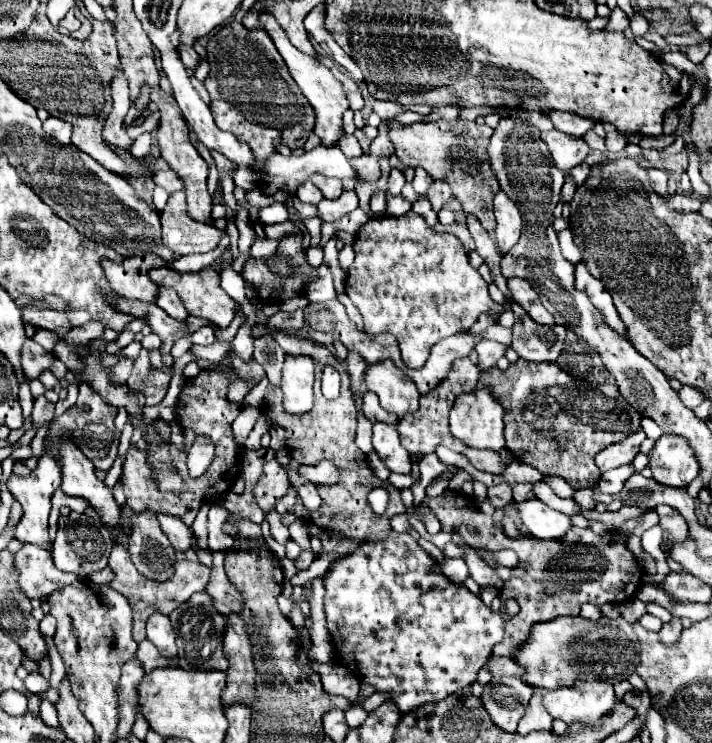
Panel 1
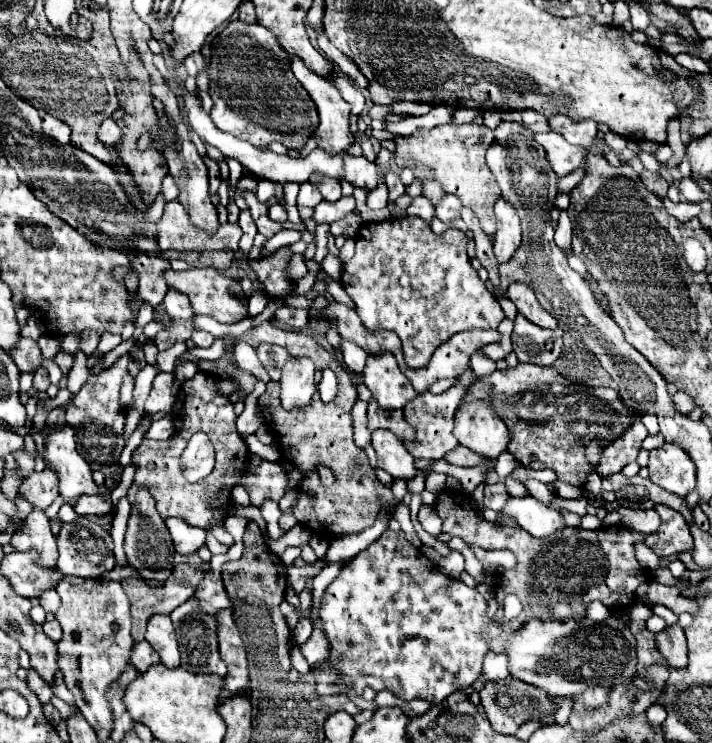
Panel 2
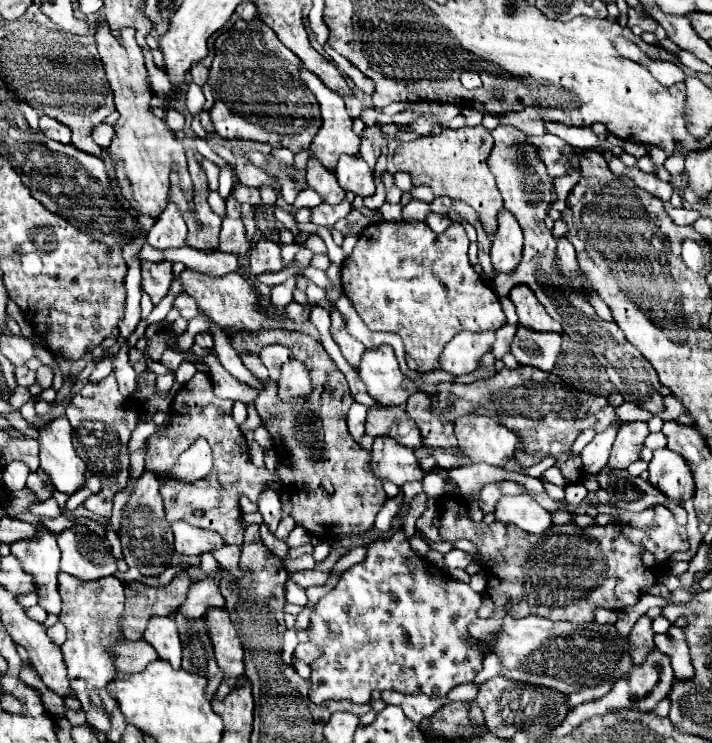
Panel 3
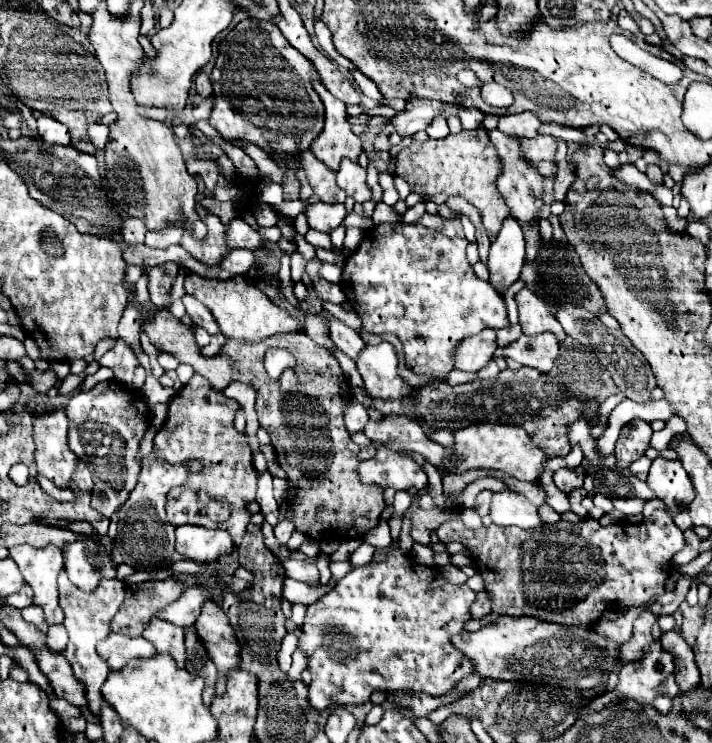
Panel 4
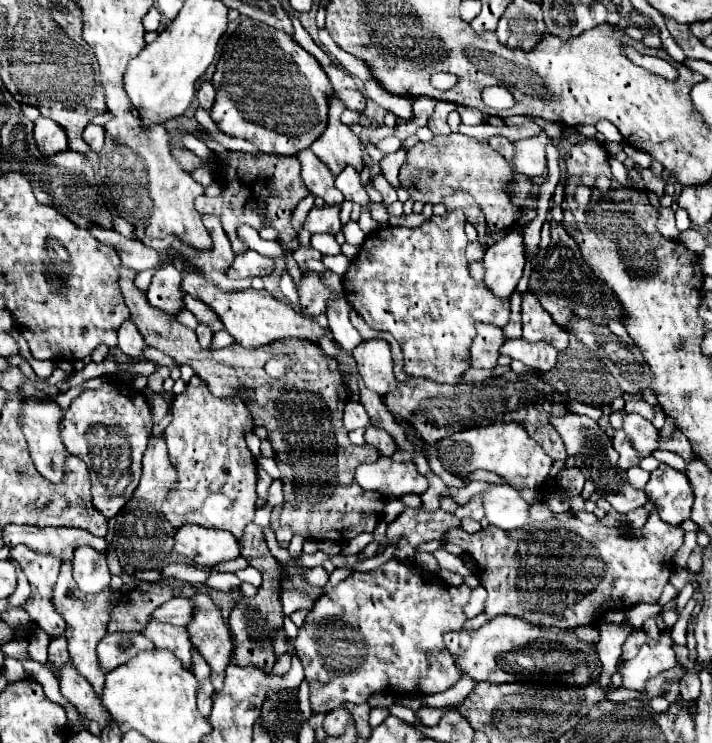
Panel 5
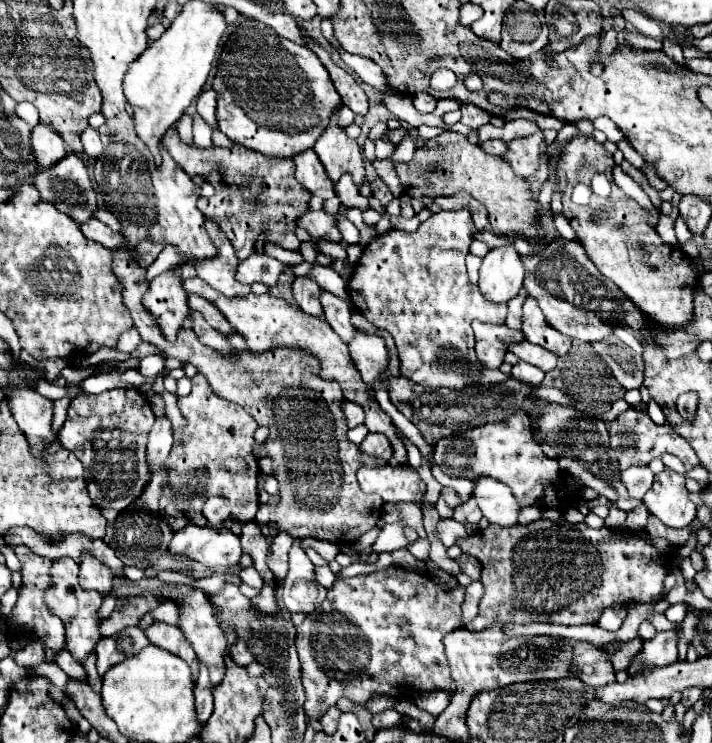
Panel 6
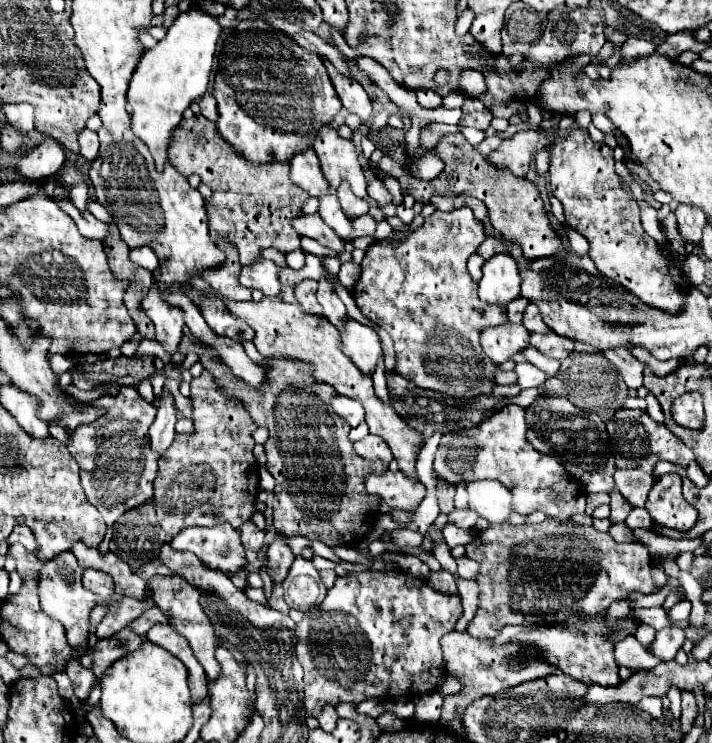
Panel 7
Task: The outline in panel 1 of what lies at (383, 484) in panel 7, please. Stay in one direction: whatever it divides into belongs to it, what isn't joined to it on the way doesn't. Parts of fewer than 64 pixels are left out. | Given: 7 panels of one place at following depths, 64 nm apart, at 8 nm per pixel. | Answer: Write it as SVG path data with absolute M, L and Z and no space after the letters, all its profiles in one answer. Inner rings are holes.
M376 422L374 424L374 438L372 438L374 450L380 456L380 460L398 474L410 472L410 454L400 444L400 434L394 424Z

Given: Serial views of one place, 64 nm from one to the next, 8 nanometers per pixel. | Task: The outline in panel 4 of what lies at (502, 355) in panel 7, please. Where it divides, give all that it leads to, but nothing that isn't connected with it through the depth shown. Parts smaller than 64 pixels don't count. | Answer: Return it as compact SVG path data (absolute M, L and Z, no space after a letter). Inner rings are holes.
M484 330L476 336L462 338L452 350L454 368L462 372L476 372L490 362L494 350L496 350L494 330Z

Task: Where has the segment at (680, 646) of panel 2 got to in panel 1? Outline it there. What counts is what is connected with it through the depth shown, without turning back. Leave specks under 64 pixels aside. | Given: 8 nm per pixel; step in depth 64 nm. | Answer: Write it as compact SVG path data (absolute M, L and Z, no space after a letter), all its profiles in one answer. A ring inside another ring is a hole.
M672 618L670 622L662 624L662 630L658 632L658 636L660 636L660 640L664 640L664 644L674 644L676 636L680 636L680 632L682 632L680 618Z

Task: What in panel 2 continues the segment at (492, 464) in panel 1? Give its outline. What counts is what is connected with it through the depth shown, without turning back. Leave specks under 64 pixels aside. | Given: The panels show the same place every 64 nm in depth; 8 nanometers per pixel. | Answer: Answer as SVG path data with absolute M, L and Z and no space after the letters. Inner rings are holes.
M456 446L450 454L444 456L446 462L450 464L456 464L456 466L486 466L488 470L494 470L496 462L494 460L488 460L488 458L480 458L476 454L472 454L468 448L464 446Z

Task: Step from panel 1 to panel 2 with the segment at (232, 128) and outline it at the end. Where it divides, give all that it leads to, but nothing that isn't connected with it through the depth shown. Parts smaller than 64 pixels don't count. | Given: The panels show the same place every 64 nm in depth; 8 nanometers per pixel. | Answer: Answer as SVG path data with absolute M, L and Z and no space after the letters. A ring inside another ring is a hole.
M242 20L230 22L212 42L212 64L210 64L210 76L220 76L220 86L216 82L210 82L210 96L214 100L212 106L212 120L216 128L230 132L238 136L240 140L248 140L258 150L268 150L270 142L282 142L286 148L302 148L304 138L296 136L296 132L276 132L264 126L276 126L274 122L282 122L282 126L314 126L318 124L318 112L312 104L308 92L300 86L300 82L292 76L288 54L282 50L282 46L276 42L276 36L264 28L262 24L246 24Z

